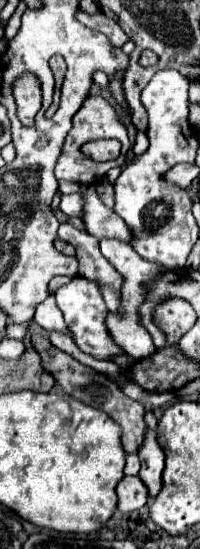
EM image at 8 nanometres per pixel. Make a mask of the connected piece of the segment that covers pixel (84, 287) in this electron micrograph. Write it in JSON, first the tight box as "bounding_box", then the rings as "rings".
{"bounding_box":[55,277,123,359],"rings":[[[75,277],[71,283],[57,289],[55,301],[81,351],[85,351],[93,357],[99,357],[99,359],[111,359],[111,355],[123,353],[123,351],[119,351],[119,347],[115,347],[115,343],[111,343],[111,335],[107,335],[107,329],[103,327],[103,317],[107,317],[107,309],[105,309],[103,297],[99,295],[99,285],[89,283],[89,279]]]}

